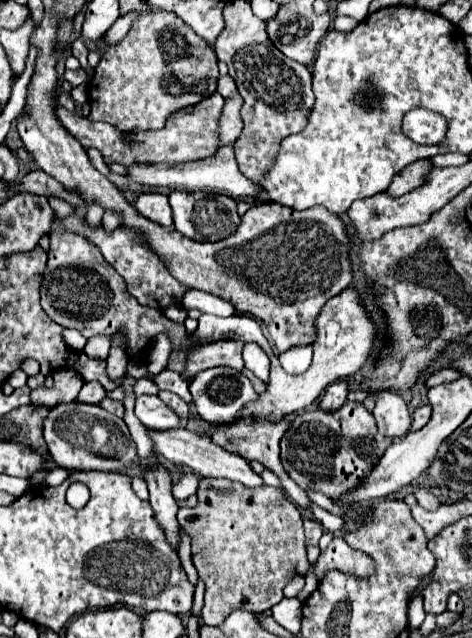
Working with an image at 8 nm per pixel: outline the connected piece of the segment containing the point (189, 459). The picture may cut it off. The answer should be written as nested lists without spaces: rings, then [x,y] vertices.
[[[180,427],[178,429],[166,429],[166,431],[148,431],[148,437],[154,443],[154,447],[152,447],[154,455],[164,457],[166,461],[176,463],[176,465],[188,465],[198,475],[204,475],[204,477],[226,477],[226,479],[232,479],[232,481],[240,481],[246,487],[260,487],[262,485],[260,475],[256,475],[250,469],[250,463],[244,457],[234,455],[234,453],[214,445],[208,437],[194,435],[194,433],[190,433],[186,429],[180,429]]]

